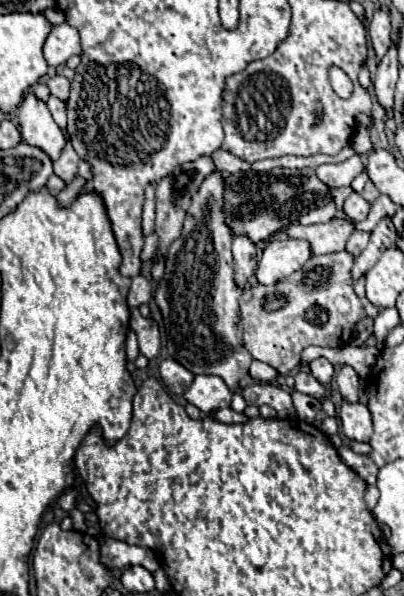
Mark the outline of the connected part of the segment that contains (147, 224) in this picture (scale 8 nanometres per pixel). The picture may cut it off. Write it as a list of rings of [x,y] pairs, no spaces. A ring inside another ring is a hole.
[[[150,185],[146,189],[146,203],[144,203],[144,215],[142,215],[142,235],[154,233],[154,187]]]

